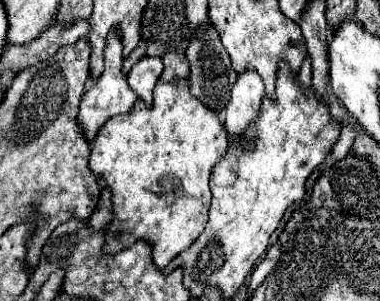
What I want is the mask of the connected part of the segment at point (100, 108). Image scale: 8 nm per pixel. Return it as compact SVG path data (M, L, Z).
M110 33L108 45L104 49L104 71L100 75L100 79L82 95L82 103L80 103L80 113L78 113L78 123L82 127L82 135L86 137L88 143L94 141L94 137L98 135L100 127L112 119L114 115L124 115L132 109L136 101L134 91L130 91L128 83L126 83L126 75L122 73L122 41L118 37L118 33Z

